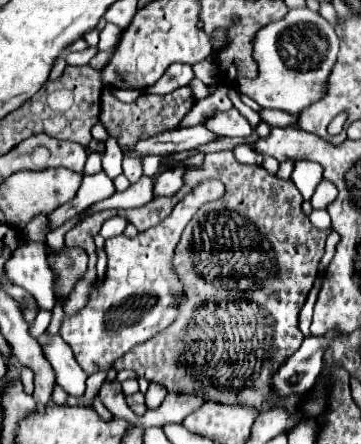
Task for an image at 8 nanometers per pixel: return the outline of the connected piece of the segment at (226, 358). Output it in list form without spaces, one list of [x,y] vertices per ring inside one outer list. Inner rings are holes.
[[[233,152],[207,154],[201,168],[185,168],[183,186],[171,198],[153,198],[149,204],[133,210],[109,209],[96,212],[87,216],[83,222],[79,222],[75,228],[71,228],[65,234],[65,246],[83,248],[87,252],[89,261],[83,278],[75,282],[75,290],[71,290],[71,294],[67,296],[63,310],[71,316],[77,310],[81,310],[87,302],[89,288],[97,278],[94,237],[107,218],[123,214],[139,232],[149,230],[157,226],[163,218],[167,218],[167,214],[177,204],[177,200],[183,198],[193,188],[193,184],[207,178],[221,180],[225,184],[225,196],[197,210],[195,218],[185,226],[183,236],[175,248],[171,266],[175,266],[175,272],[179,274],[179,280],[183,282],[185,288],[183,306],[179,306],[179,314],[175,322],[167,330],[163,330],[163,334],[157,334],[155,338],[129,350],[123,358],[115,362],[115,368],[133,370],[137,376],[143,376],[149,382],[165,386],[167,392],[195,394],[205,402],[251,406],[253,410],[259,410],[259,414],[279,406],[289,414],[295,414],[307,400],[307,394],[301,396],[295,394],[293,398],[279,398],[277,394],[271,394],[271,388],[267,386],[267,376],[275,374],[275,370],[279,370],[279,366],[283,366],[283,362],[291,356],[291,352],[295,352],[303,342],[303,334],[299,330],[299,312],[313,286],[313,280],[317,278],[317,266],[325,252],[327,232],[317,230],[309,222],[309,218],[301,212],[303,198],[291,180],[269,176],[263,166],[239,164]]]

